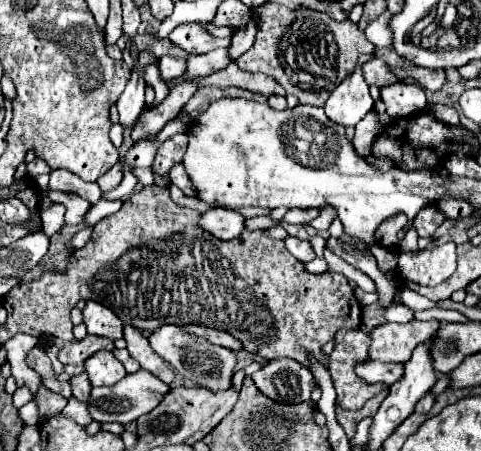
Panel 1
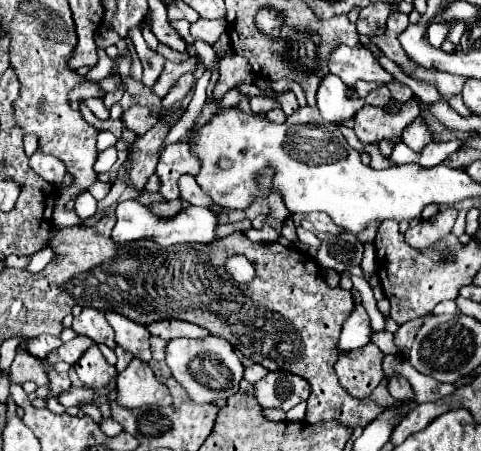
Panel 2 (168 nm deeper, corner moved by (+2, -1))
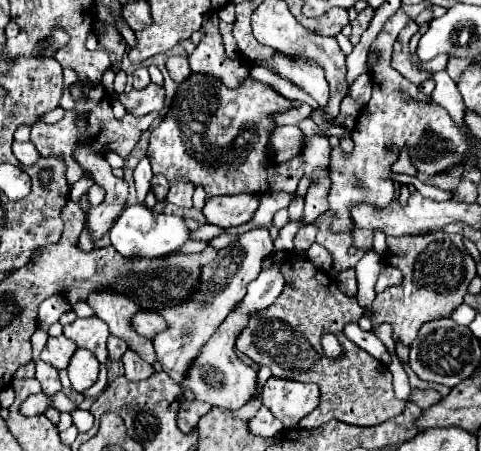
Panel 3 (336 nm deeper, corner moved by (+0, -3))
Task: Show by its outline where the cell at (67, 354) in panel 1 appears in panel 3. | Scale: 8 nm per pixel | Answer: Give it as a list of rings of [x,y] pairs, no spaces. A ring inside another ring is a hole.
[[[59,336],[59,338],[49,338],[47,340],[47,346],[43,348],[41,352],[41,360],[55,366],[57,370],[63,370],[69,366],[69,360],[71,356],[75,354],[77,350],[77,344],[73,340],[67,340],[65,336]]]

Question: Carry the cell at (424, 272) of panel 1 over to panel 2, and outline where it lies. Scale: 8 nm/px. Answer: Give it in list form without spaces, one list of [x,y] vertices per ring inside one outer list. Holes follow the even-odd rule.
[[[447,206],[447,208],[441,208],[433,218],[429,220],[421,220],[415,224],[415,226],[409,226],[405,232],[403,232],[403,238],[409,246],[421,250],[421,248],[427,248],[431,246],[433,242],[441,240],[445,234],[451,232],[453,224],[455,224],[455,218],[457,218],[457,208],[455,206]]]

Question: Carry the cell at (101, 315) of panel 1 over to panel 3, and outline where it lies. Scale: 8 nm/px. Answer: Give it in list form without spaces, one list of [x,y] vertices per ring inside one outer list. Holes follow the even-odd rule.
[[[97,316],[89,318],[77,318],[73,324],[63,328],[63,334],[73,340],[79,348],[91,350],[99,362],[107,362],[109,352],[107,352],[107,338],[109,338],[109,328],[99,320]]]

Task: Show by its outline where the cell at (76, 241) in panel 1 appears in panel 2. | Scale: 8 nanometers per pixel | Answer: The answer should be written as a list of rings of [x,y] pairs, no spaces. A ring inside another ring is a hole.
[[[49,246],[49,248],[45,248],[45,250],[37,252],[37,254],[33,254],[33,256],[29,258],[25,270],[31,272],[31,274],[37,274],[37,272],[41,272],[53,258],[55,258],[55,254],[53,254],[53,250],[51,250],[51,246]]]

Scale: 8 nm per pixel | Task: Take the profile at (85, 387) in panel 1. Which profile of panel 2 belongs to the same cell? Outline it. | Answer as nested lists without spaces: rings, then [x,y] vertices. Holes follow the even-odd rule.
[[[43,362],[43,370],[45,370],[47,378],[49,378],[49,392],[51,392],[51,394],[57,396],[57,394],[61,394],[61,392],[65,392],[65,390],[71,388],[71,382],[69,382],[67,374],[55,372],[47,362]]]

